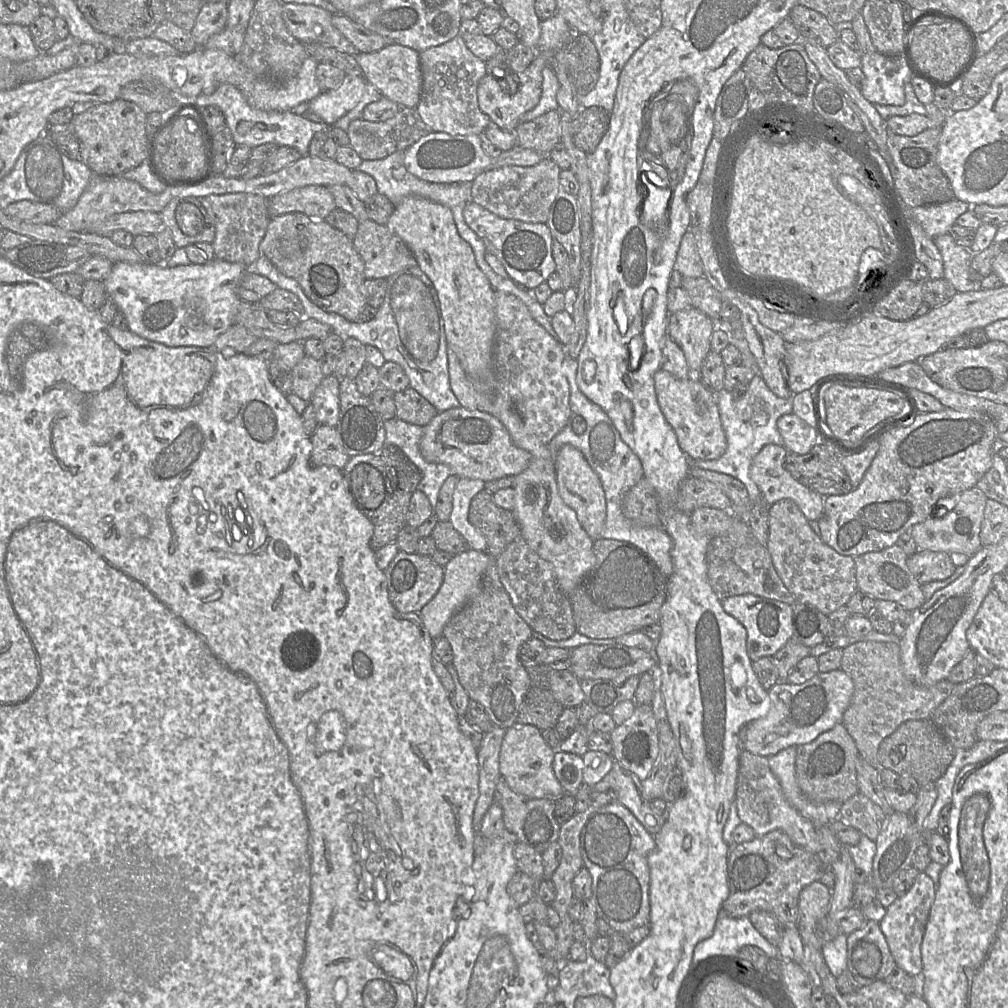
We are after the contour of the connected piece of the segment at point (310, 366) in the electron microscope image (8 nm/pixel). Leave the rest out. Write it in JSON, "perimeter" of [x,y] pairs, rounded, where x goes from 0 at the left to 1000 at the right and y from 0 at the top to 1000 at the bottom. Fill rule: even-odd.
{"perimeter":[[[303,352],[289,367],[291,376],[291,389],[299,396],[308,399],[313,386],[322,374],[317,357]]]}

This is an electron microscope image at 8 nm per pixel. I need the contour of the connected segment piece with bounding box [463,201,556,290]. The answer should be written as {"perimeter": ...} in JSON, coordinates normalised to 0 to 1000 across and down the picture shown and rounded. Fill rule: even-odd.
{"perimeter":[[[466,199],[459,208],[464,224],[479,238],[482,249],[490,252],[501,265],[505,275],[517,285],[529,288],[552,269],[548,254],[549,235],[542,221],[526,221],[497,216]]]}

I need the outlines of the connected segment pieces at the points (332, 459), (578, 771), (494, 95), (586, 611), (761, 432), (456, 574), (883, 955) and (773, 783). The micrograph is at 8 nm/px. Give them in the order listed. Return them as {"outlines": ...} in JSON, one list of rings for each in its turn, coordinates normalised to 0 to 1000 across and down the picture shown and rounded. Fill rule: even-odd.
{"outlines":[[[[316,421],[309,434],[310,462],[332,462],[340,465],[347,455],[335,426]]],[[[551,744],[548,761],[560,785],[570,790],[570,787],[578,778],[578,751]]],[[[533,52],[529,62],[519,70],[510,71],[505,65],[502,68],[503,74],[512,77],[514,83],[514,90],[511,93],[502,93],[495,84],[494,78],[482,73],[474,82],[473,94],[474,104],[476,109],[485,115],[487,120],[496,128],[502,130],[511,130],[513,124],[516,122],[517,115],[525,109],[528,109],[534,102],[538,92],[538,69],[544,64],[544,57],[538,53]]],[[[594,534],[589,537],[588,546],[591,551],[589,563],[565,589],[571,627],[589,634],[612,633],[654,618],[655,604],[662,591],[663,572],[655,567],[646,554],[628,540],[610,535]]],[[[750,371],[746,375],[740,388],[734,394],[729,394],[719,385],[708,390],[721,437],[721,444],[712,455],[684,455],[685,462],[729,473],[739,481],[744,498],[754,498],[756,489],[744,473],[745,460],[748,453],[761,440],[777,441],[777,436],[771,425],[771,417],[776,412],[786,410],[786,394],[772,394],[763,386],[754,371]]],[[[465,545],[449,554],[440,562],[439,577],[432,591],[418,604],[416,611],[426,630],[434,633],[439,629],[441,620],[467,593],[476,588],[478,575],[485,558],[482,547]]],[[[860,914],[840,929],[840,962],[854,977],[877,972],[889,959],[873,917]]],[[[741,744],[734,746],[729,794],[734,813],[743,818],[751,829],[767,823],[775,823],[792,840],[806,846],[813,845],[813,835],[808,817],[782,796],[773,774],[763,761],[762,751]]]]}

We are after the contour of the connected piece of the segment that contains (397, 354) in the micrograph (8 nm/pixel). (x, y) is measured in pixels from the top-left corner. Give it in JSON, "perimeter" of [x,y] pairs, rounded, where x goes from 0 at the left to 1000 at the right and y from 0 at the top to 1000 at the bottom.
{"perimeter":[[[260,252],[245,268],[265,275],[275,285],[291,290],[300,301],[302,315],[327,323],[331,330],[340,335],[350,334],[361,342],[372,343],[383,358],[392,359],[401,366],[406,375],[406,384],[425,397],[435,409],[457,403],[446,384],[443,339],[435,292],[416,264],[400,267],[384,276],[381,299],[372,314],[364,319],[346,318],[336,312],[316,306],[306,297],[294,278],[277,270]]]}

